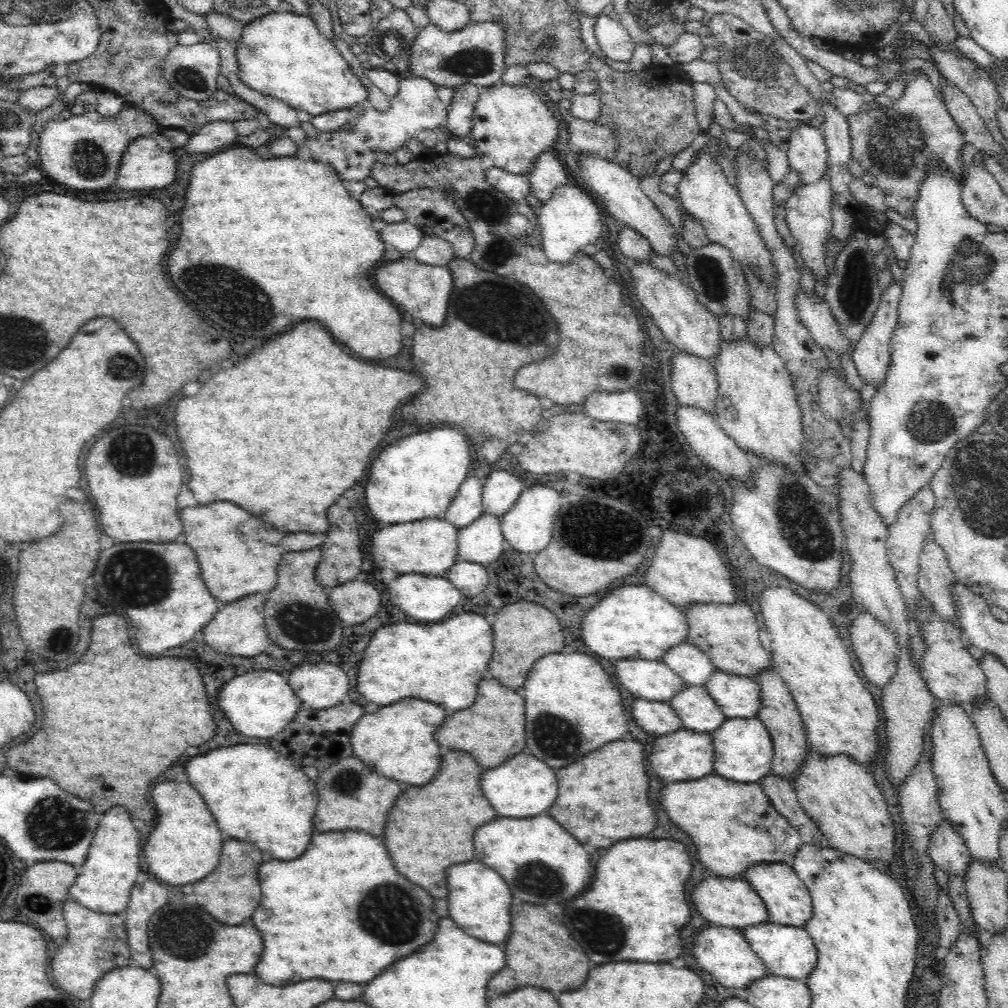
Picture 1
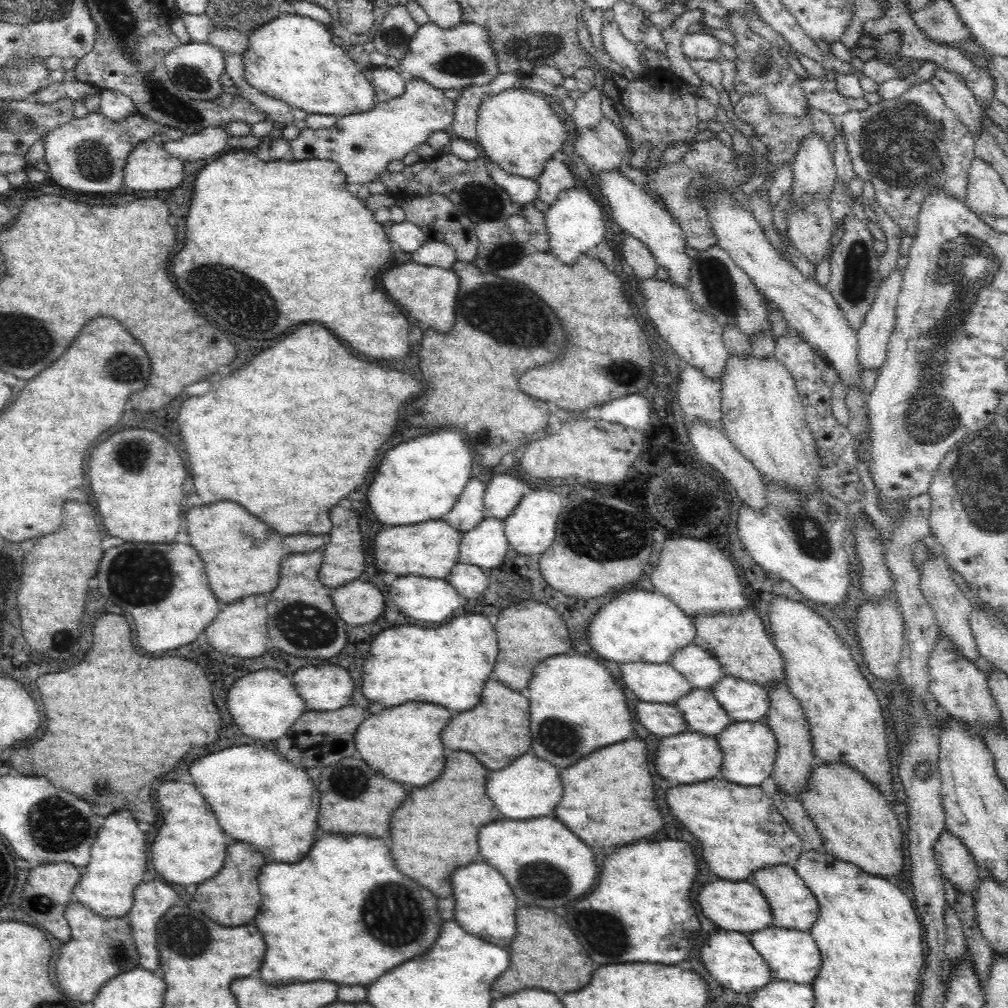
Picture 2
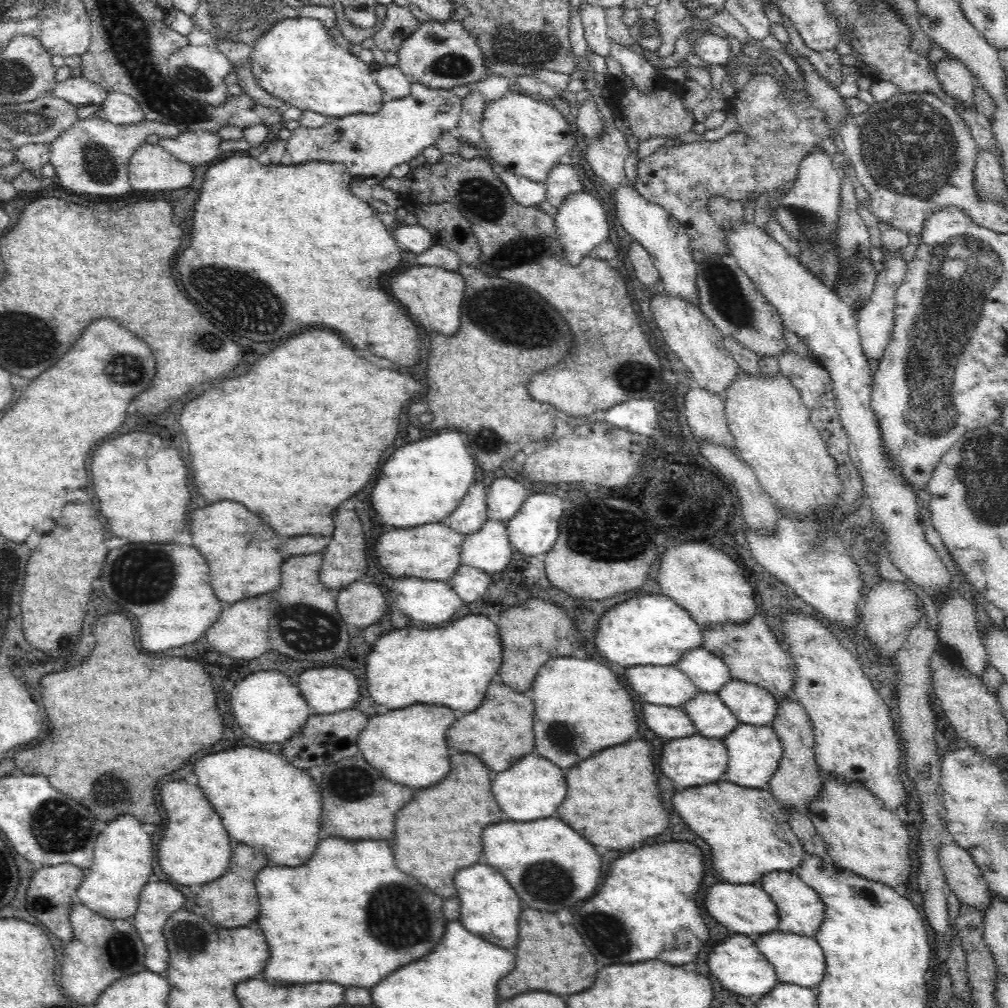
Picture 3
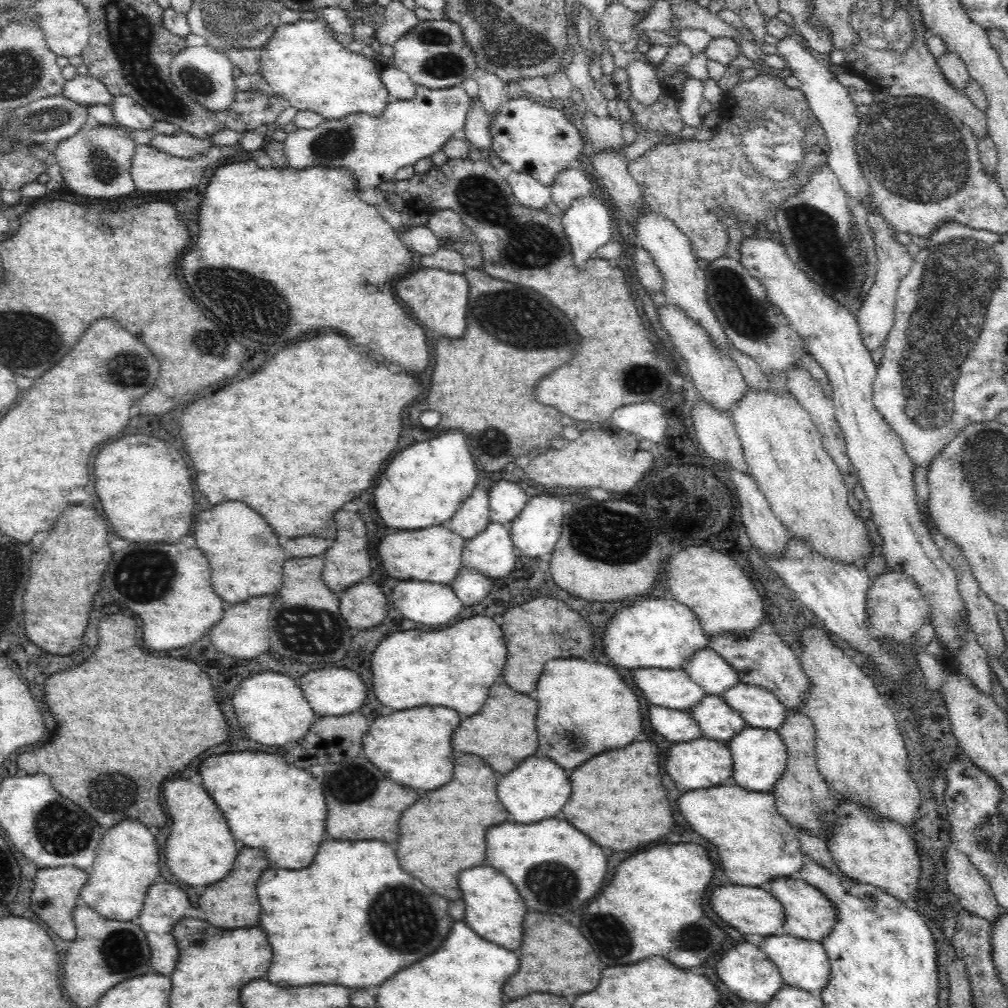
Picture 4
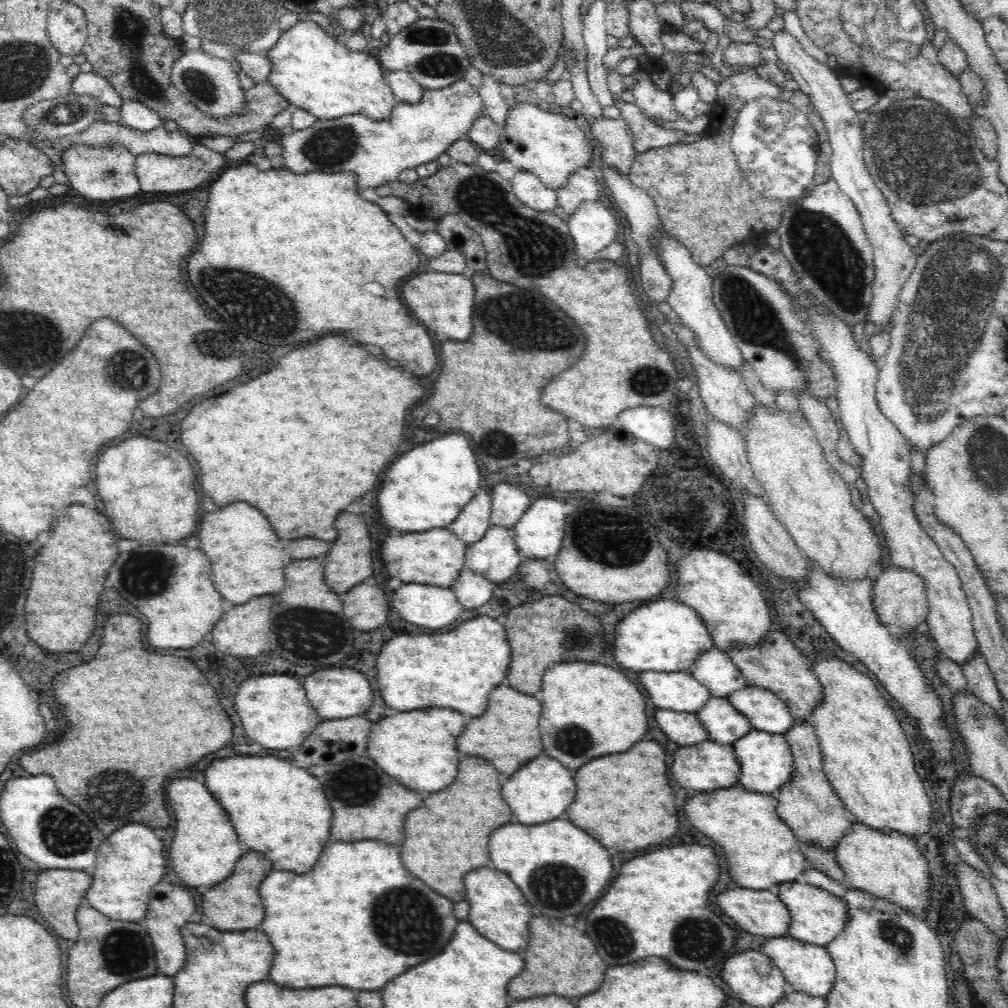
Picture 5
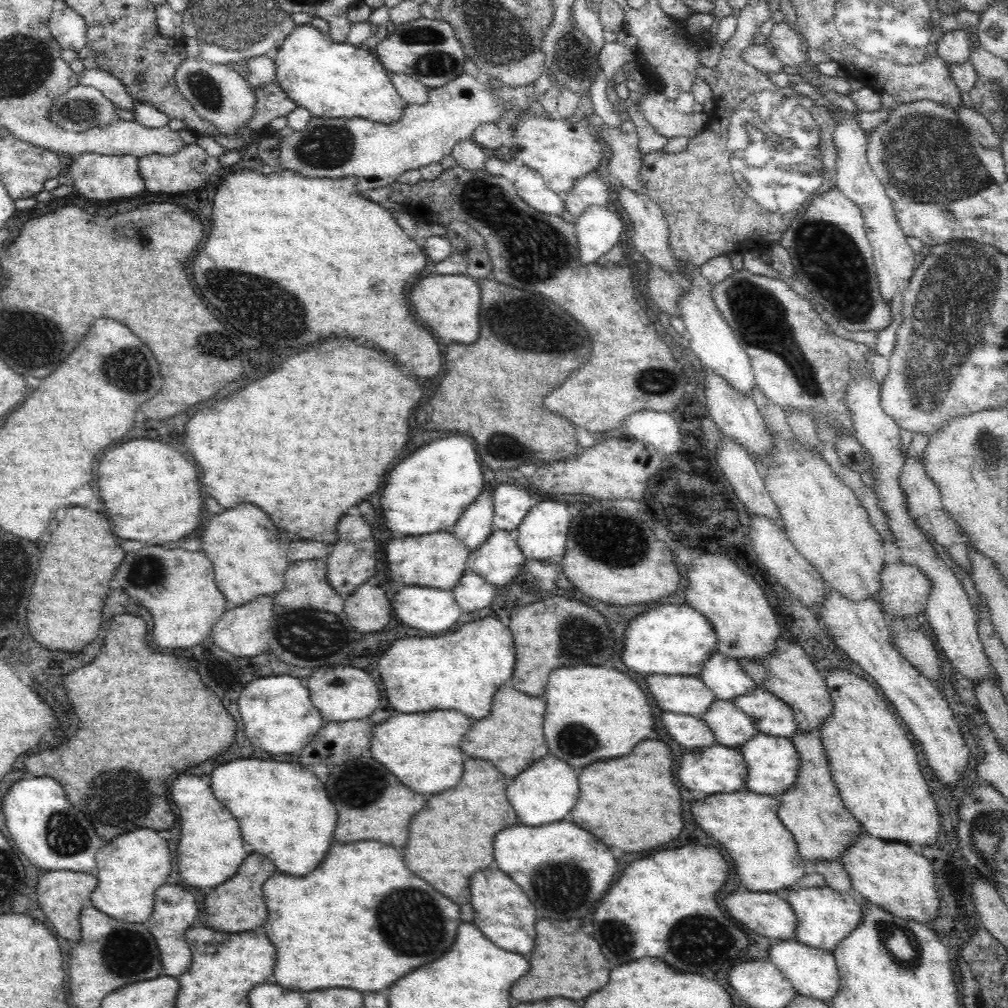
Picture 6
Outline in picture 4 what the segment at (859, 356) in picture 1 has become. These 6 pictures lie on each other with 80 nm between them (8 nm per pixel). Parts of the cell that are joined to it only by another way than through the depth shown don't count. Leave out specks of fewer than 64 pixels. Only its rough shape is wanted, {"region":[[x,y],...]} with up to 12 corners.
{"region":[[869,211],[878,255],[874,283],[856,315],[864,346],[885,345],[897,290],[913,258],[895,230]]}

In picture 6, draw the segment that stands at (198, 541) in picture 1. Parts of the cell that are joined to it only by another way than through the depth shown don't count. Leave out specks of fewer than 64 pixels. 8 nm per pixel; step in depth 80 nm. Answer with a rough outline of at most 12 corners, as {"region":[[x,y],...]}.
{"region":[[258,506],[210,518],[202,550],[236,606],[284,588],[276,526]]}

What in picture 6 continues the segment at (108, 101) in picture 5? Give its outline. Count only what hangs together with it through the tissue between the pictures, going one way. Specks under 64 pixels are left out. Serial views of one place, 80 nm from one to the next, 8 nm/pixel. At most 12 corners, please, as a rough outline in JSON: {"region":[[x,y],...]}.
{"region":[[84,69],[77,84],[100,91],[116,108],[130,110],[136,101],[116,77]]}

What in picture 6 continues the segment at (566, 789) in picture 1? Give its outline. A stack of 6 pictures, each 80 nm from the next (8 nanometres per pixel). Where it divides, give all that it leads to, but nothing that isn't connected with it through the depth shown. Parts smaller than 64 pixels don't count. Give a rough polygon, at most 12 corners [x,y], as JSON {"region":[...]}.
{"region":[[644,740],[578,776],[570,814],[622,852],[682,830],[672,752]]}

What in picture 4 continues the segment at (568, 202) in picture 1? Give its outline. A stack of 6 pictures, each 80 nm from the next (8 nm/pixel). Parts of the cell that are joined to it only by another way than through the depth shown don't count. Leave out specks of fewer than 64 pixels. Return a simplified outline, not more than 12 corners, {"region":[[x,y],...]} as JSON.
{"region":[[578,196],[560,222],[576,266],[615,228],[610,210]]}

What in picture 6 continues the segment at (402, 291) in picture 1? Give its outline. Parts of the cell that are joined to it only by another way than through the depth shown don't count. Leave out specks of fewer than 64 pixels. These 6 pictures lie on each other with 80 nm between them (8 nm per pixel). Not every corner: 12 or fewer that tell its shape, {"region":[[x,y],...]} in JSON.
{"region":[[432,274],[410,306],[440,346],[478,338],[481,290],[462,274]]}

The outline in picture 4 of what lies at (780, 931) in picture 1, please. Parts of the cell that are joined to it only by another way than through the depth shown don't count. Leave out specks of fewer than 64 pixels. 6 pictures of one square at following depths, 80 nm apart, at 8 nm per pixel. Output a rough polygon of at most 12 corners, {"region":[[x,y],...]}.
{"region":[[779,933],[758,947],[782,982],[819,995],[829,982],[820,942]]}

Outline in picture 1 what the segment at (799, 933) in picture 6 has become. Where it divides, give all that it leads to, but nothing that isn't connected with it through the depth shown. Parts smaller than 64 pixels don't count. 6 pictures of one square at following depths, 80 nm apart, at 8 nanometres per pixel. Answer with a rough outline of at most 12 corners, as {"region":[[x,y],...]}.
{"region":[[758,862],[741,875],[768,920],[803,927],[813,900],[794,870]]}

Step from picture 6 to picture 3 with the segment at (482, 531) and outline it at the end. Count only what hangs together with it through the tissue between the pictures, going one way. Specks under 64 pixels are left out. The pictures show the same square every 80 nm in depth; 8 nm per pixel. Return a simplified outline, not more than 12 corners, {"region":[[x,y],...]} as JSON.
{"region":[[473,481],[446,524],[465,536],[487,519],[487,486]]}

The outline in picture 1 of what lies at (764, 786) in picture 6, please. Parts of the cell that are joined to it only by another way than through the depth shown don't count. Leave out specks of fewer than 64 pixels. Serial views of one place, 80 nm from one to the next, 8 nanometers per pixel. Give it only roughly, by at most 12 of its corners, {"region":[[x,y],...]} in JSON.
{"region":[[758,717],[725,719],[709,734],[714,774],[756,782],[773,750]]}

